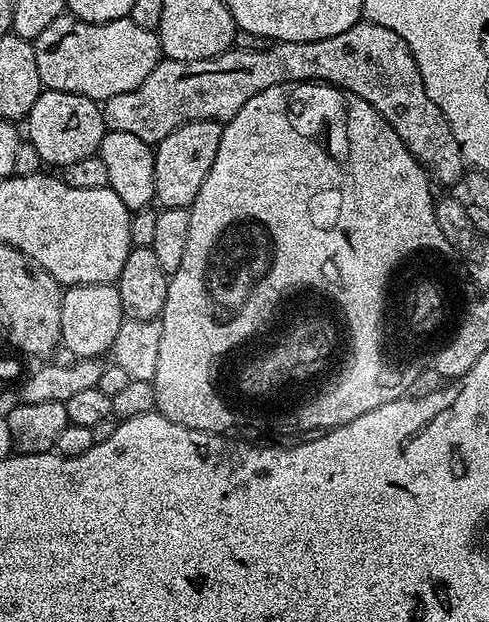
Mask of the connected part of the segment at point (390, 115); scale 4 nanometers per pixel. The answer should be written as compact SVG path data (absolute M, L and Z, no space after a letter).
M358 21L355 25L351 25L351 29L319 41L274 42L262 51L230 49L224 51L222 55L203 61L175 61L162 58L161 62L155 65L155 69L147 73L143 85L135 85L135 89L127 93L115 93L115 97L104 100L100 104L101 116L106 131L132 133L134 137L139 137L139 141L156 145L159 141L163 141L163 137L167 137L167 133L182 127L184 123L196 119L228 121L231 117L235 117L235 113L239 113L239 109L243 109L243 105L247 105L247 101L251 101L251 97L255 97L255 93L263 93L263 89L271 89L271 85L310 81L332 83L334 87L341 87L345 91L363 97L363 101L371 104L387 121L387 125L391 125L391 129L399 133L403 145L407 145L407 149L436 182L438 179L445 187L462 182L467 164L459 149L459 141L455 141L455 133L451 133L451 125L447 117L439 113L439 105L435 105L435 101L427 97L427 89L423 85L423 77L419 73L411 49L405 44L403 37L399 37L399 33L391 33L391 29L368 21Z

